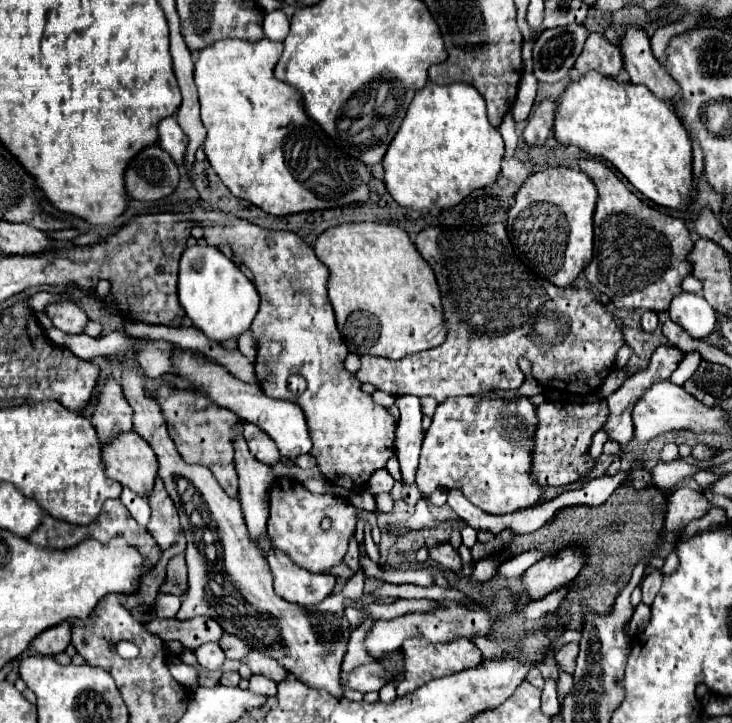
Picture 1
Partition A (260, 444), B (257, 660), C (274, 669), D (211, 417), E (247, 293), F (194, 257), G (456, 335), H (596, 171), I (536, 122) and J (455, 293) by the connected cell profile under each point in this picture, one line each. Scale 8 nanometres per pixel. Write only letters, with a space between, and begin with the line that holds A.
A
B C
D
E F
G J
H
I

